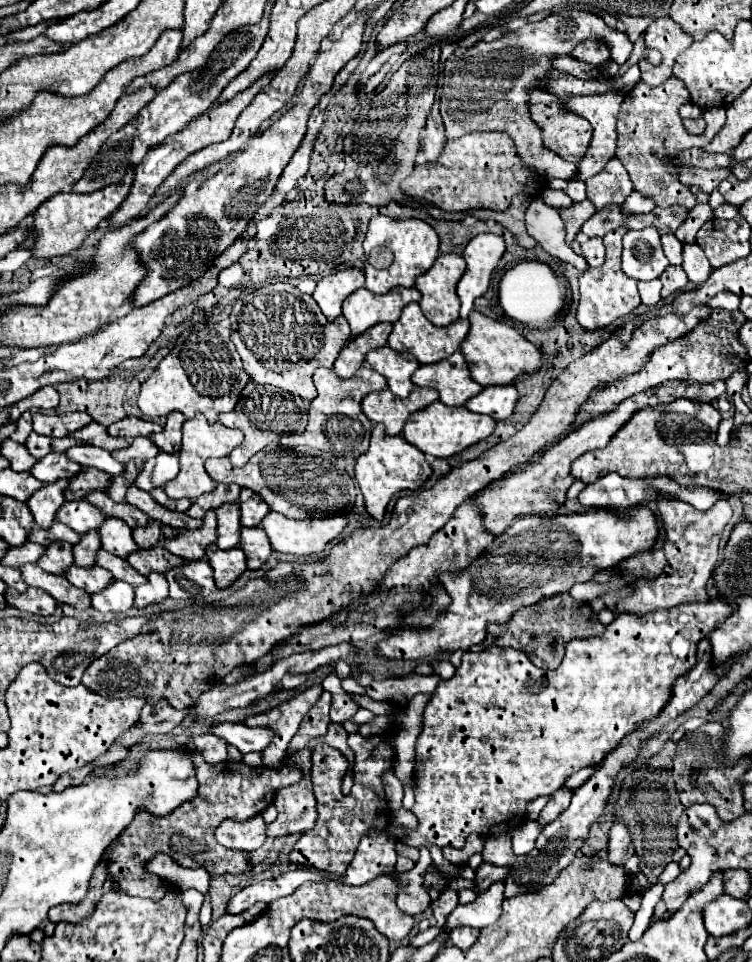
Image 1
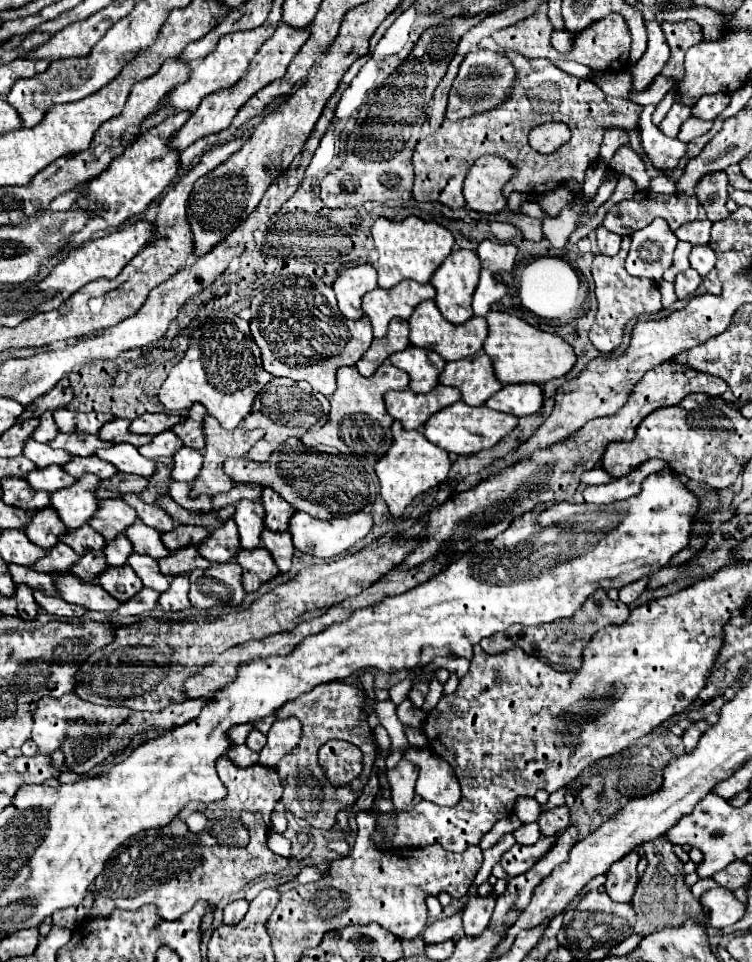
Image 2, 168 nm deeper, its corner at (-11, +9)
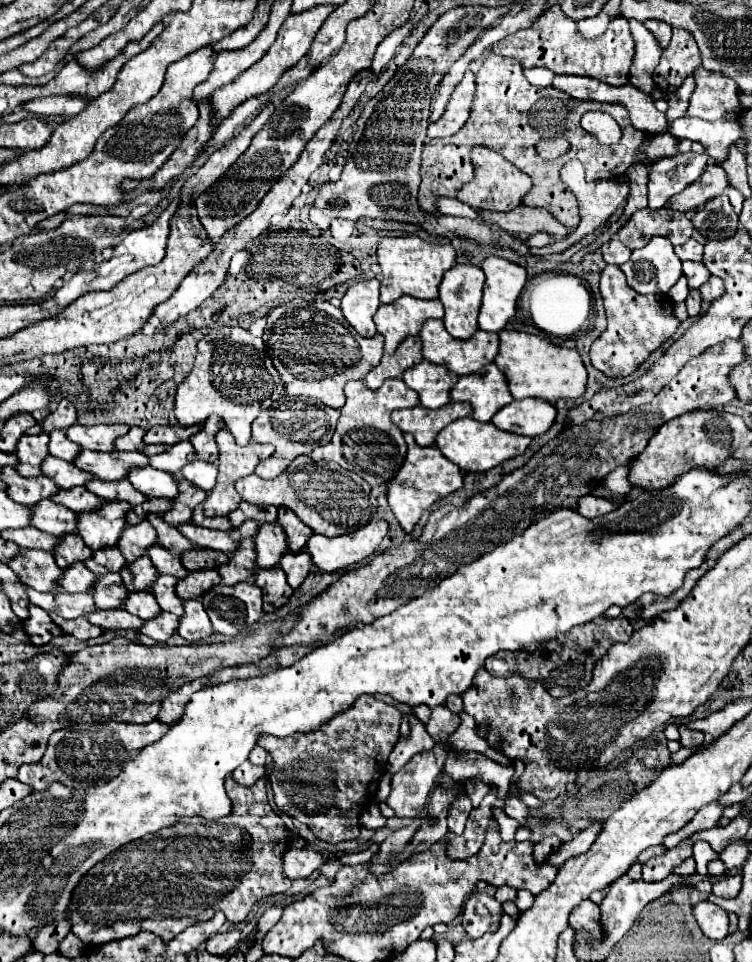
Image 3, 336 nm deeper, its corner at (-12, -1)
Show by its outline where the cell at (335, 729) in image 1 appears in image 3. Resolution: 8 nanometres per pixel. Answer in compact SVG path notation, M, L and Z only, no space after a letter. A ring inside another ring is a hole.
M362 695L350 711L334 715L330 723L322 723L322 727L310 735L288 735L286 739L262 735L258 745L264 747L276 763L270 785L278 809L308 825L310 831L326 843L356 839L360 835L358 817L366 803L376 797L384 763L398 741L400 721L402 715L396 707Z

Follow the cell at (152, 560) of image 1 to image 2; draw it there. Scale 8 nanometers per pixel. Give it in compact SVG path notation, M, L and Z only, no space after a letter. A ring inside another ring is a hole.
M179 549L177 553L171 553L169 557L165 557L165 561L159 561L159 567L161 567L161 573L165 575L187 575L191 573L193 569L205 569L209 567L211 563L205 561L197 549Z

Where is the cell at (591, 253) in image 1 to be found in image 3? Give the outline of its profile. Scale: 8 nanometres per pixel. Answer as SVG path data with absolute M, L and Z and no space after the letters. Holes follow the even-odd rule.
M616 237L604 247L604 261L606 263L614 263L614 265L622 265L630 259L630 249L626 245L622 245Z

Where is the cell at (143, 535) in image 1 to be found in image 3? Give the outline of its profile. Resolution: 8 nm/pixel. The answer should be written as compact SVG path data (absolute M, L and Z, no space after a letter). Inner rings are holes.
M194 547L194 549L186 551L186 555L180 555L180 559L188 571L198 571L198 569L214 569L222 563L228 563L230 555L222 555L222 551Z

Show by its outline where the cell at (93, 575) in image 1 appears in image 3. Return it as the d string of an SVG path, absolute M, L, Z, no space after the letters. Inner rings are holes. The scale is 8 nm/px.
M130 591L130 595L126 595L124 609L140 619L152 619L160 613L160 607L150 591Z

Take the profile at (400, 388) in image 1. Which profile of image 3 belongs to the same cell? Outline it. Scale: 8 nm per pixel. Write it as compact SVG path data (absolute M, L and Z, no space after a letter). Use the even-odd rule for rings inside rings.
M422 361L402 375L410 389L420 397L420 405L428 409L440 409L450 401L450 389L458 381L458 375L448 367Z

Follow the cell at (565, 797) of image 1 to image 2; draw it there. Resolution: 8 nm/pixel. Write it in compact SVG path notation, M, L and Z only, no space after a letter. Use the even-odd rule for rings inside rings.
M563 805L563 807L557 807L557 809L549 811L549 813L545 811L545 813L539 815L537 823L539 823L541 835L545 835L545 837L559 835L569 827L569 809Z

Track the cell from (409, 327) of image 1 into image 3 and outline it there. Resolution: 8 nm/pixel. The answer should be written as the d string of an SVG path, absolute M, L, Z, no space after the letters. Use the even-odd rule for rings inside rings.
M428 319L422 325L420 339L422 339L422 355L424 355L426 361L444 365L444 367L448 367L450 371L454 371L458 375L468 375L468 373L480 371L484 365L492 363L496 353L498 353L498 335L496 333L484 333L482 329L478 329L470 339L462 341L462 339L454 339L444 329L444 323L440 319Z

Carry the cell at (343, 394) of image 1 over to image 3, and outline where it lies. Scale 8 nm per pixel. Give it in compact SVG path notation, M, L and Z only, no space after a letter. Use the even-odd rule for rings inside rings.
M386 379L376 391L370 391L364 381L350 381L344 387L346 405L340 409L340 419L334 437L324 447L316 447L310 457L314 461L334 461L342 469L354 473L374 473L384 479L368 479L372 485L386 483L402 465L406 455L406 443L402 431L390 421L394 409L418 405L418 395L402 379Z

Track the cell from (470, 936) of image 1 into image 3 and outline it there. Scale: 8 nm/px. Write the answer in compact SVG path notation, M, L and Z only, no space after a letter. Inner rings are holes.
M474 893L464 905L462 925L470 939L478 939L484 933L494 933L498 929L502 915L502 905L484 893Z

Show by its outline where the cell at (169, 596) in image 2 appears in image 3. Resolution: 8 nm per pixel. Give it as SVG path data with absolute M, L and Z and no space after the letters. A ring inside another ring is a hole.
M188 599L184 603L184 615L180 617L178 633L190 643L196 643L214 633L212 623L198 599Z

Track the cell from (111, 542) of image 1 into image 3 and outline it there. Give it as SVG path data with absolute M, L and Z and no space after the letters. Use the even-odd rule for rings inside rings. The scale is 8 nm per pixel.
M160 545L150 547L148 557L152 559L152 563L154 563L154 567L158 569L158 573L174 575L174 577L178 577L178 579L182 579L182 577L188 573L188 571L182 567L180 559L178 559L178 557L172 557L172 553L166 551L166 549L160 547Z

